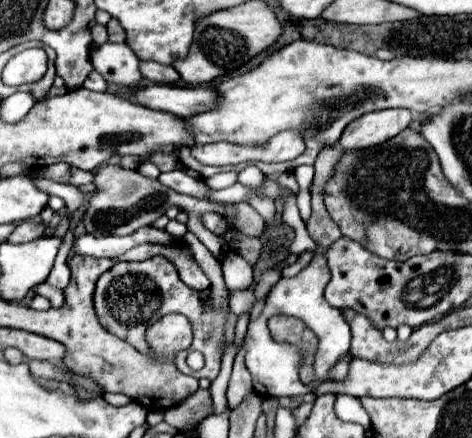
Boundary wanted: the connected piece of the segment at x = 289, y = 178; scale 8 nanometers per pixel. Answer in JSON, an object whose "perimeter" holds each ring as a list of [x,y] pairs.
{"perimeter":[[[283,172],[283,174],[269,174],[269,176],[265,176],[265,178],[271,180],[271,182],[277,182],[279,186],[287,186],[287,188],[291,188],[294,193],[299,192],[297,182],[295,182],[293,174],[289,174],[289,172]]]}

